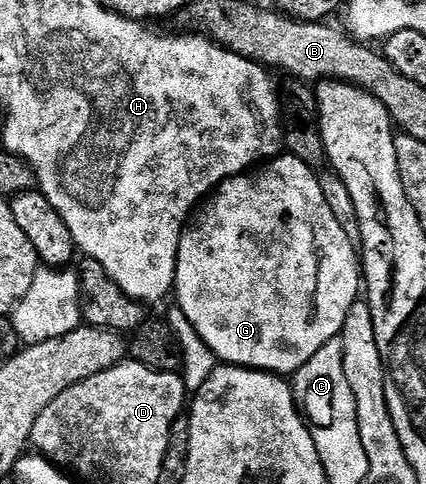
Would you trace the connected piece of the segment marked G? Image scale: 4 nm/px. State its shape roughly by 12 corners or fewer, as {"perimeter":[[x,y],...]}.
{"perimeter":[[282,154],[181,233],[176,307],[225,364],[296,373],[362,292]]}

